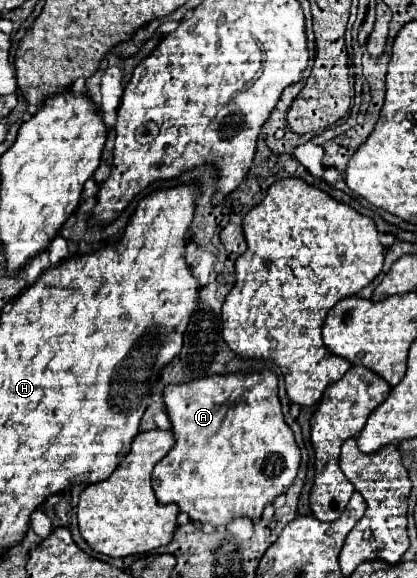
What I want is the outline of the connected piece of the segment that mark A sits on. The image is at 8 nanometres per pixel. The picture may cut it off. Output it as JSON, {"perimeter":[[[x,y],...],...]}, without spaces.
{"perimeter":[[[273,372],[219,374],[167,386],[163,402],[175,444],[153,470],[159,504],[175,502],[193,522],[223,526],[239,516],[259,520],[263,508],[293,484],[301,454],[283,420]]]}

